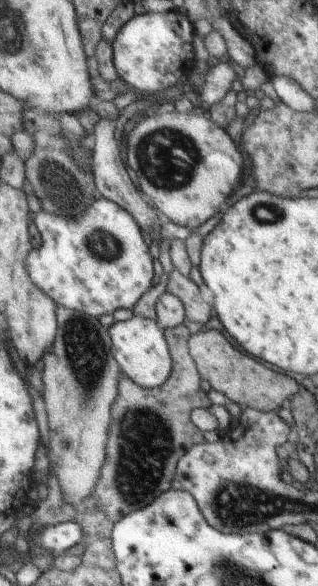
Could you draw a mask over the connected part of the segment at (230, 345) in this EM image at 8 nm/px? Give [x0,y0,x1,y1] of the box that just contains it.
[187,328,301,411]

